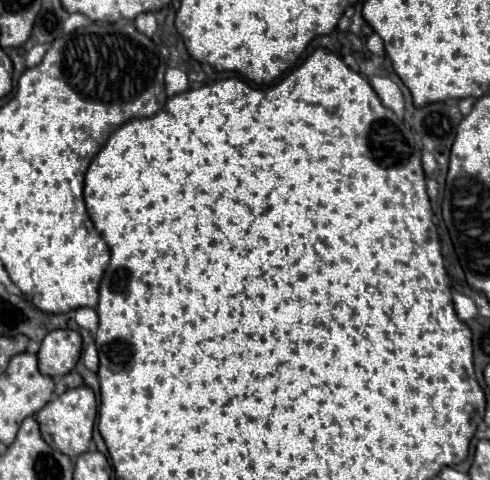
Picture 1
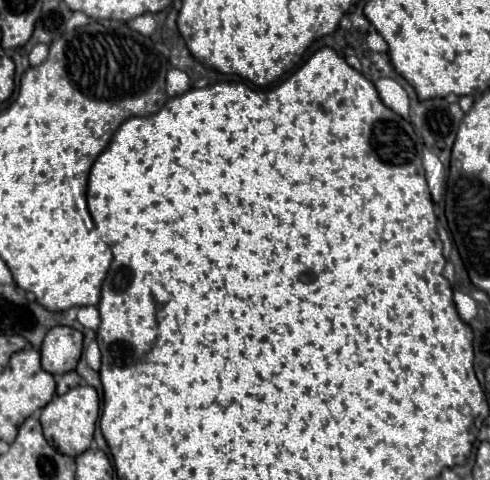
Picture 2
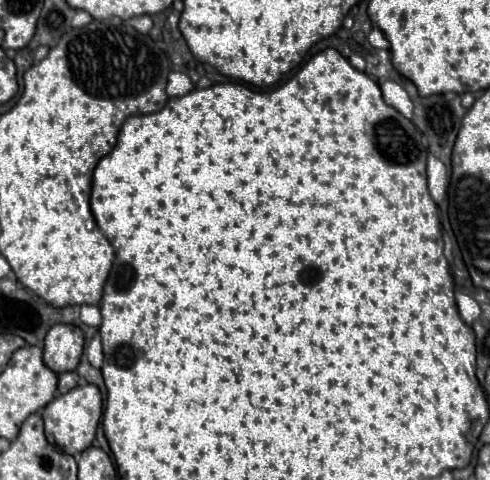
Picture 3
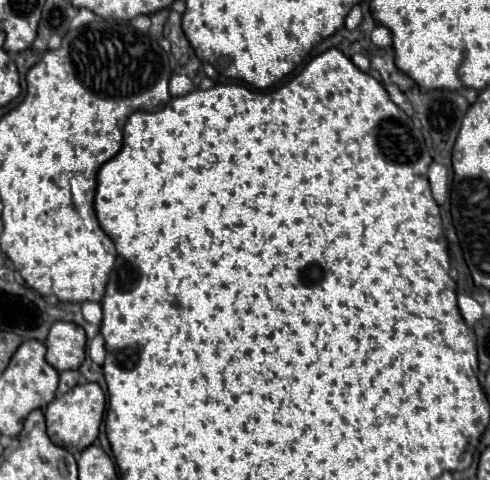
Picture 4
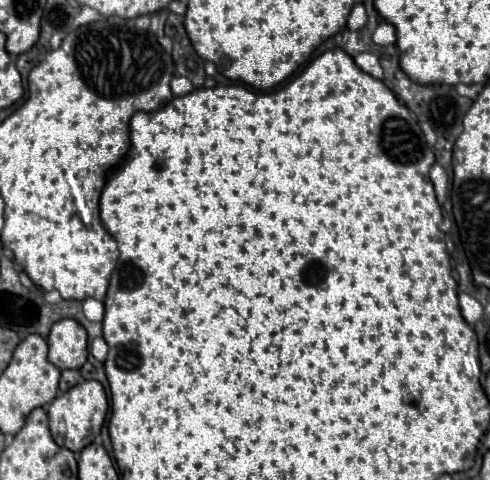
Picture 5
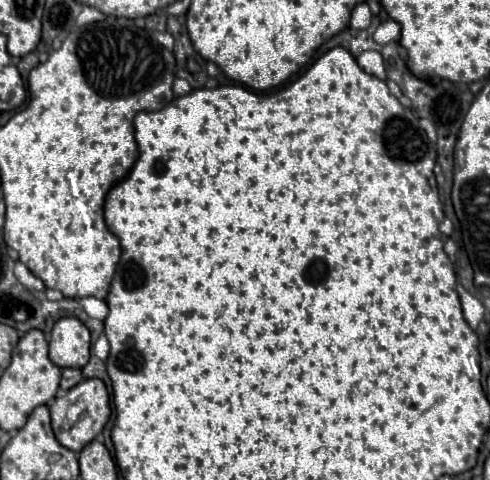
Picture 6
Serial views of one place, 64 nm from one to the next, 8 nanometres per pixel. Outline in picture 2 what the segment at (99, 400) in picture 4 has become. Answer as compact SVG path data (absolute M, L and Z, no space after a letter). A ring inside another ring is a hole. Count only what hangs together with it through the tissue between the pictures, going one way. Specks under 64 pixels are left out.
M76 386L62 396L54 396L40 414L40 422L44 428L44 438L60 452L68 456L78 456L88 450L94 438L96 422L100 416L100 398L92 386Z

